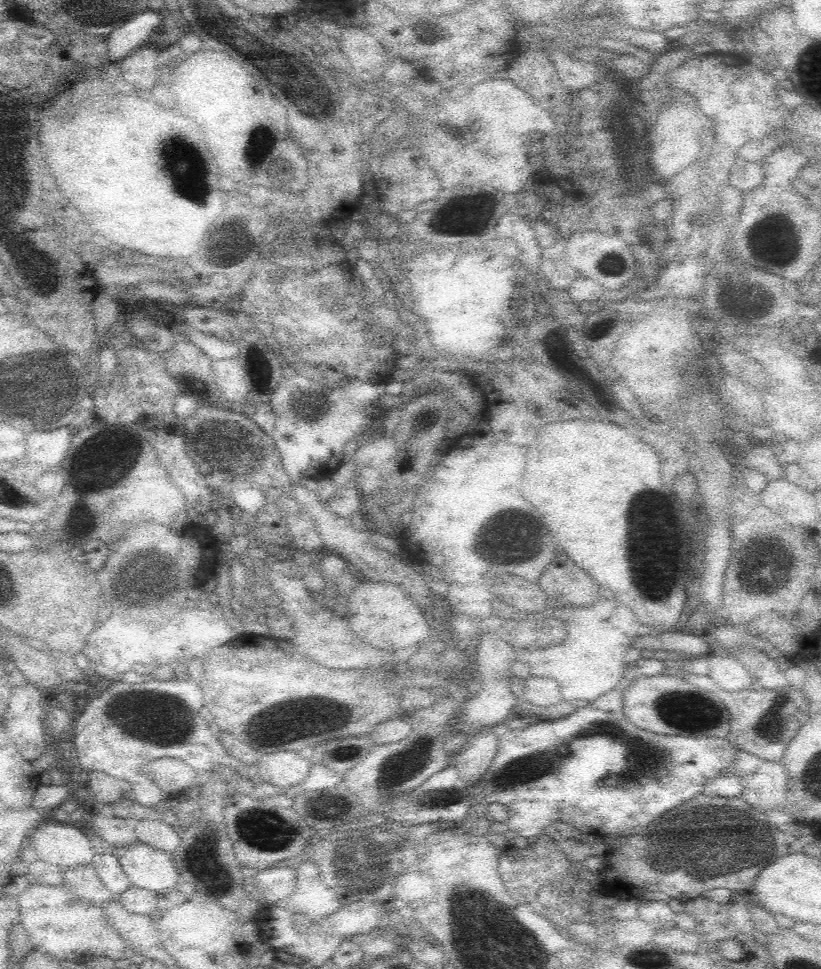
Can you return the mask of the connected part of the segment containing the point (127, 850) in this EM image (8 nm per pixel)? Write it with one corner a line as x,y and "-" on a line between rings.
138,840
115,848
114,854
122,870
130,876
132,886
156,892
174,886
178,872
168,852

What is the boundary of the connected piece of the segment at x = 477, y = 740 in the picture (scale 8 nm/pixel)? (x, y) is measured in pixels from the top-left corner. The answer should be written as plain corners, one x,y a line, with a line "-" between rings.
488,730
470,736
466,747
460,750
452,761
452,765
464,782
474,784
476,780
480,780
495,759
496,742
498,740

